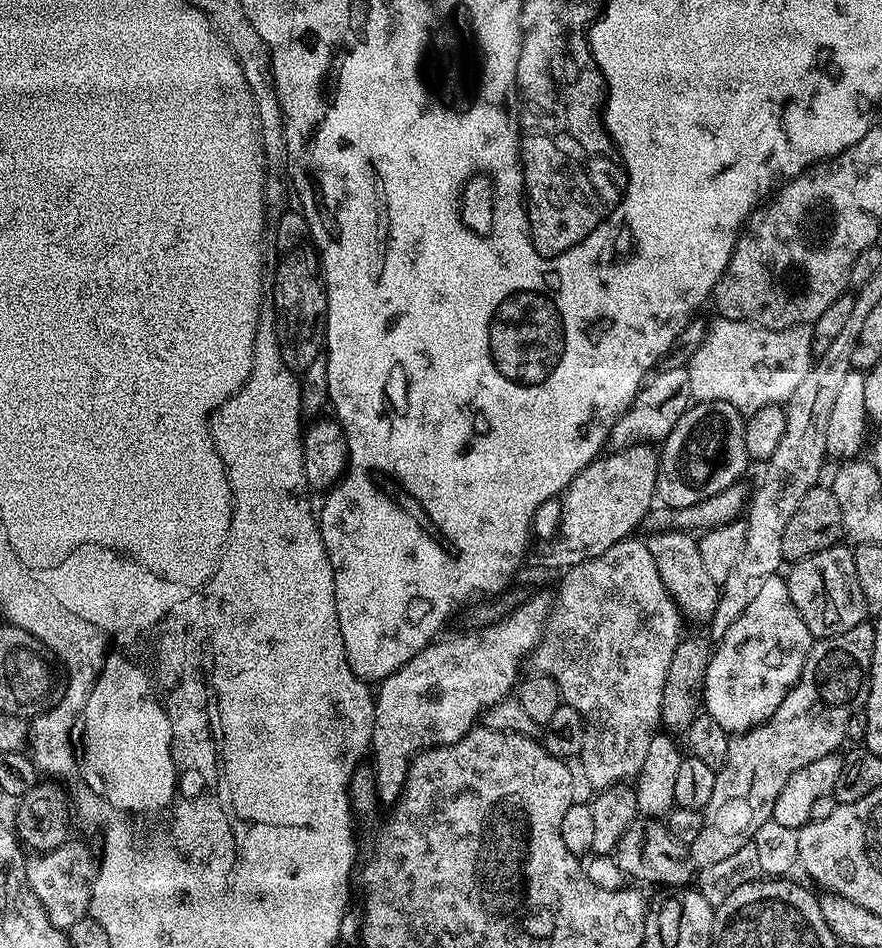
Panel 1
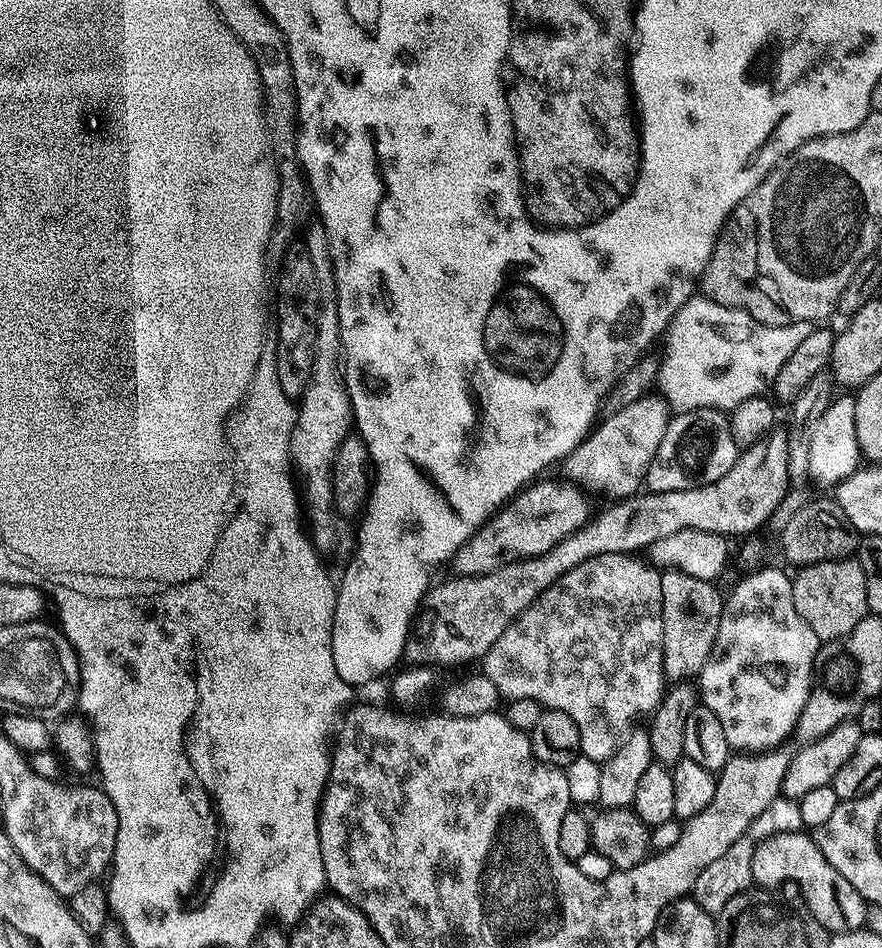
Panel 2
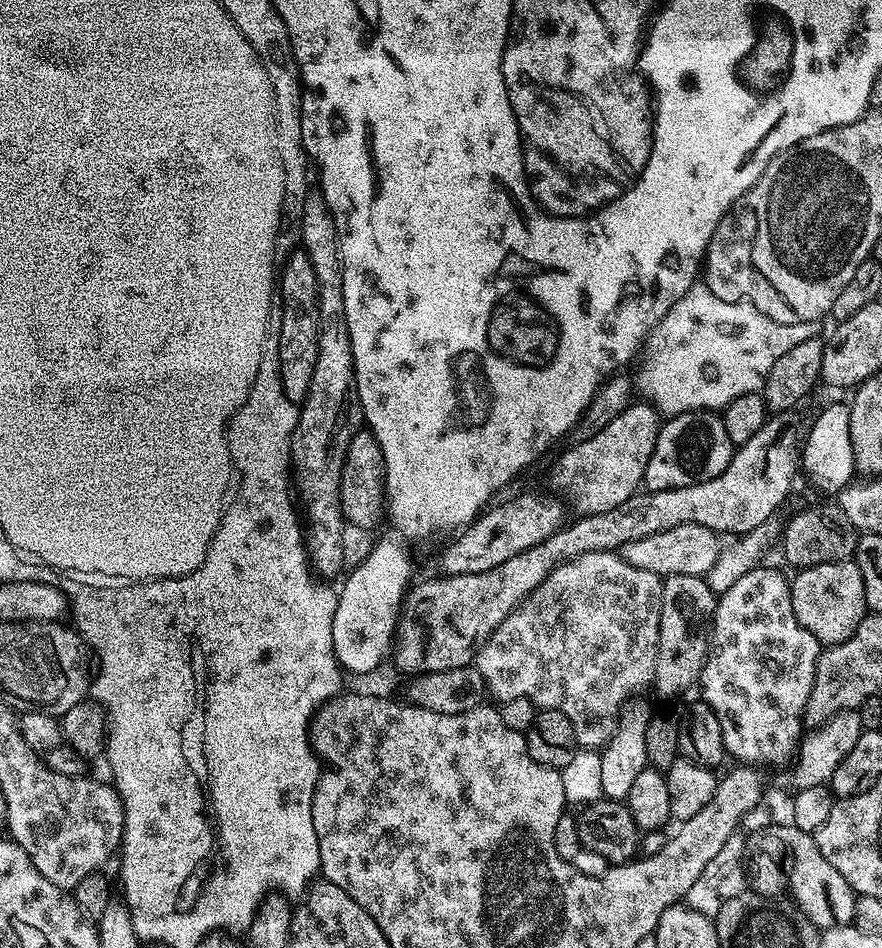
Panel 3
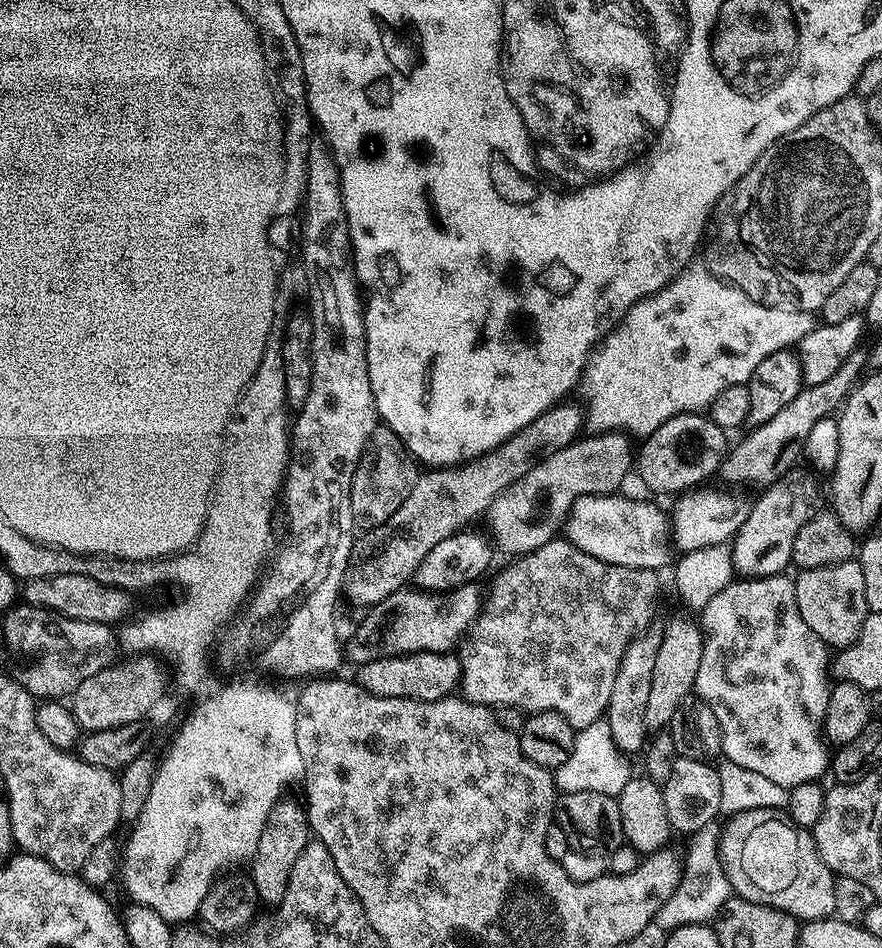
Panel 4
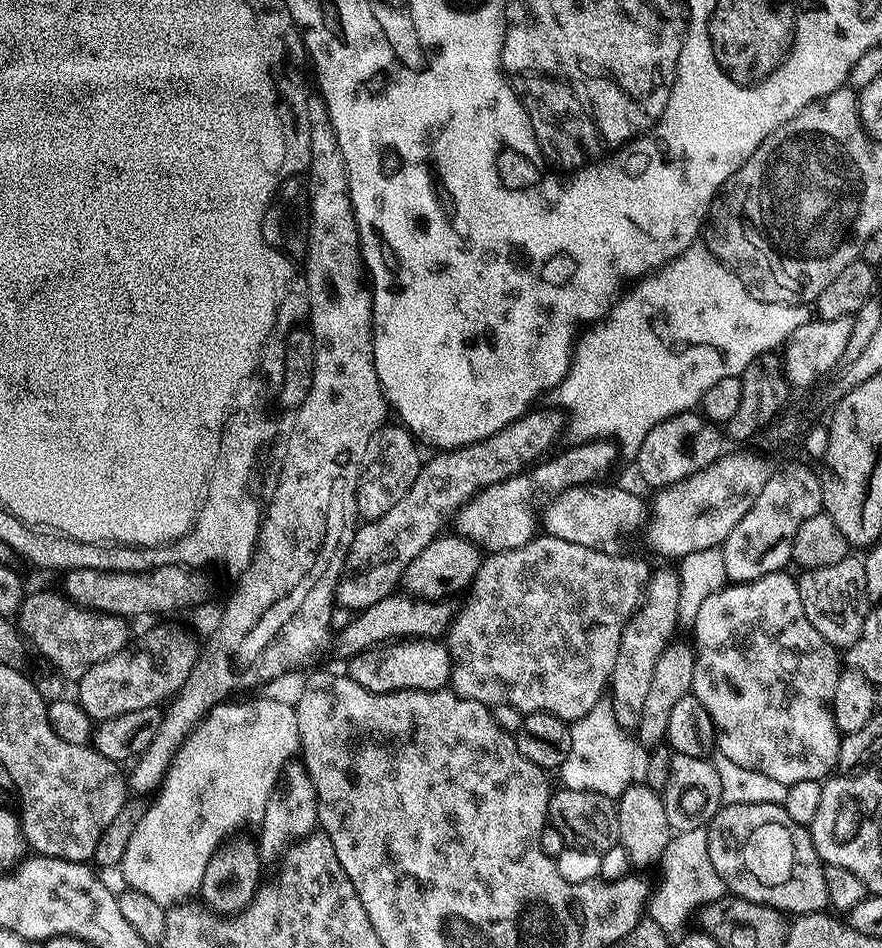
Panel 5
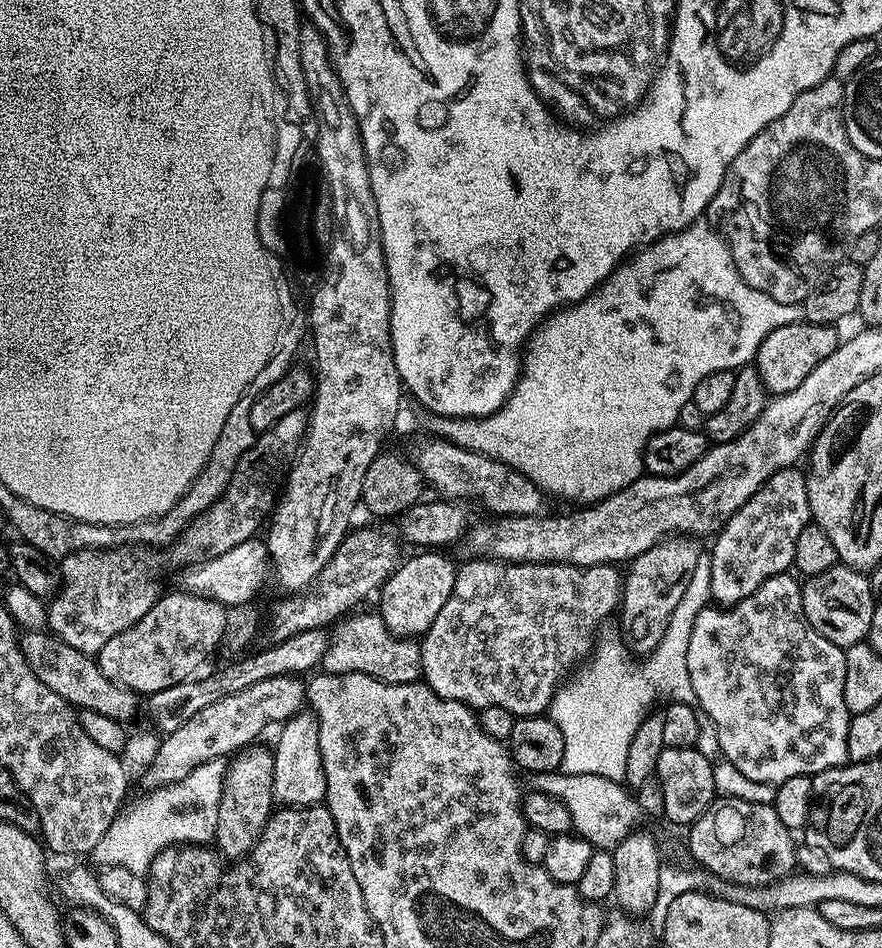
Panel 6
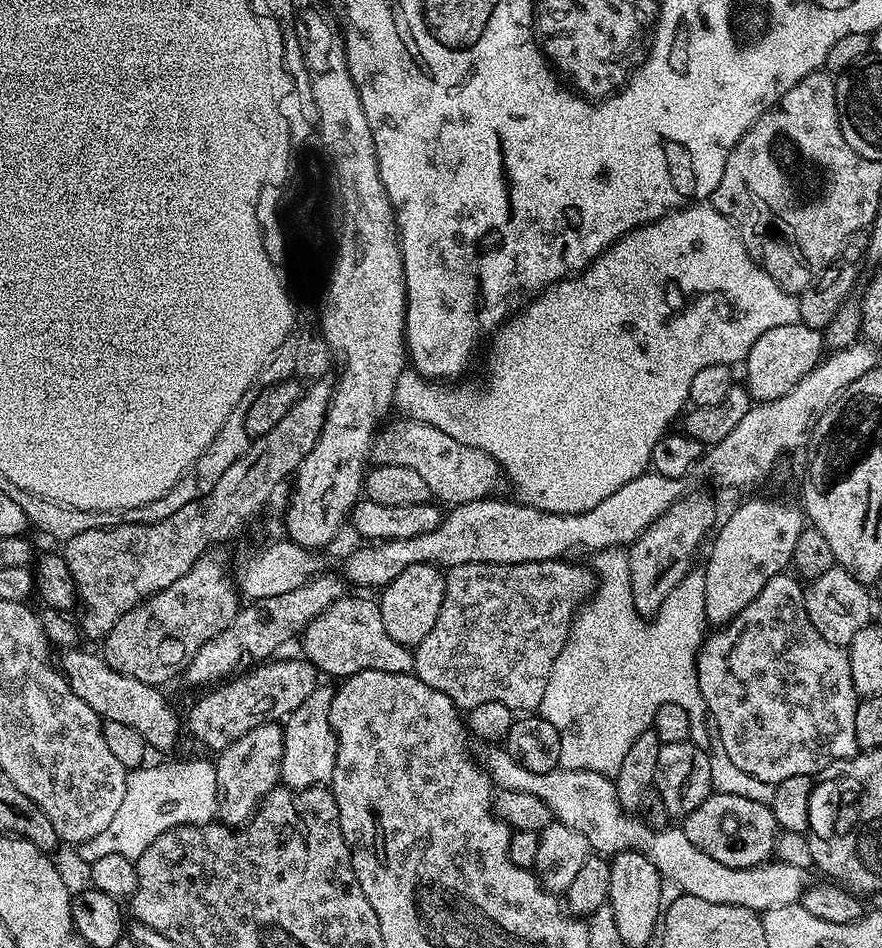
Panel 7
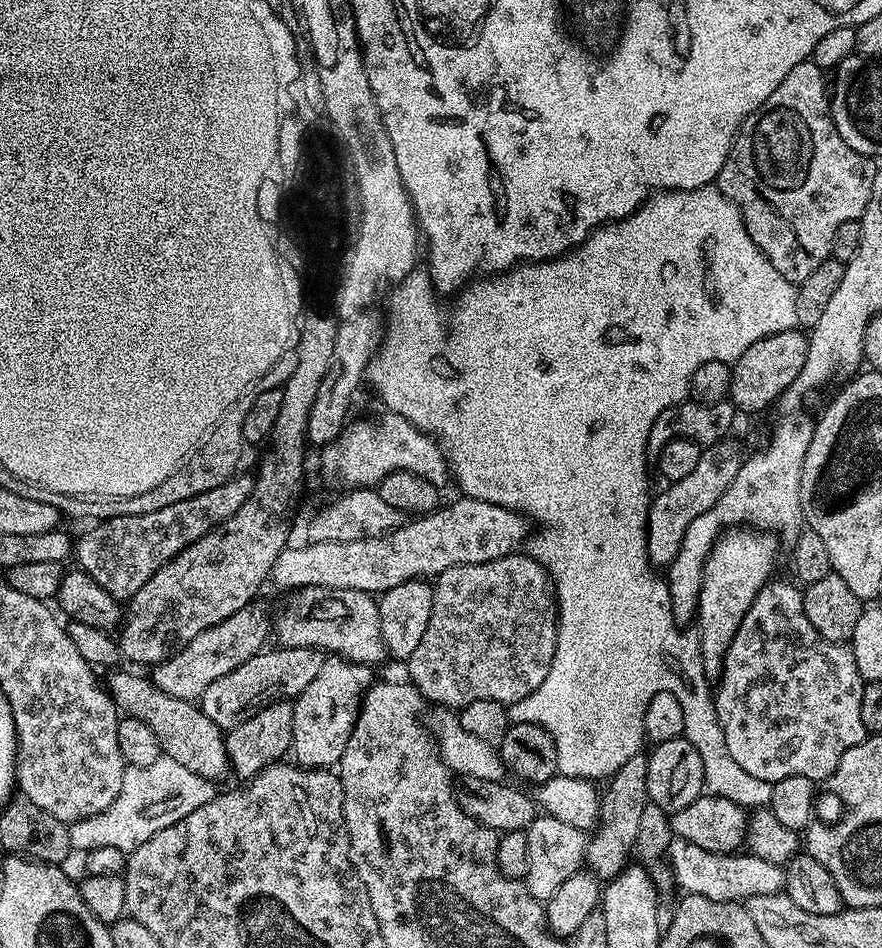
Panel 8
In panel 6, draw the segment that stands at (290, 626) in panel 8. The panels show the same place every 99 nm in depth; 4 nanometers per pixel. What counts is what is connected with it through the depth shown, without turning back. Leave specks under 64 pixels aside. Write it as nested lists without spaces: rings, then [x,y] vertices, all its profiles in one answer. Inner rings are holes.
[[[360,614],[349,615],[335,629],[337,632],[331,637],[328,652],[322,661],[323,671],[334,674],[370,674],[391,684],[417,683],[424,670],[421,645],[407,636],[396,636],[379,614],[356,615]]]

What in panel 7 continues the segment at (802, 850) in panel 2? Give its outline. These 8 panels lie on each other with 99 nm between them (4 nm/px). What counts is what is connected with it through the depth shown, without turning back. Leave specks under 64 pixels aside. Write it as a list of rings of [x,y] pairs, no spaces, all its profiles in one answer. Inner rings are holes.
[[[713,791],[704,799],[702,806],[694,806],[694,810],[683,817],[682,827],[686,838],[690,838],[702,854],[710,854],[710,858],[722,862],[724,866],[753,868],[767,864],[776,851],[778,825],[771,807],[750,798],[738,798],[738,794]]]

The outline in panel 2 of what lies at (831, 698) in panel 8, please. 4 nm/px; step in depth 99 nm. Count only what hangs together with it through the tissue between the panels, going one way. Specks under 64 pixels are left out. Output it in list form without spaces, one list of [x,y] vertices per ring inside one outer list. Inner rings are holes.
[[[760,568],[757,572],[749,574],[745,580],[740,580],[732,588],[732,593],[727,593],[724,609],[722,610],[722,622],[718,622],[718,634],[714,638],[714,646],[708,655],[708,661],[702,666],[698,677],[698,696],[702,701],[703,707],[714,710],[714,718],[718,718],[718,722],[722,722],[722,730],[726,734],[726,742],[730,742],[730,746],[734,750],[739,750],[744,754],[755,754],[765,750],[772,750],[777,747],[779,740],[784,740],[796,728],[796,723],[800,720],[800,715],[805,715],[808,706],[808,696],[812,693],[814,687],[814,677],[812,667],[814,666],[814,658],[819,650],[821,641],[818,634],[814,634],[814,630],[810,630],[810,626],[806,626],[806,622],[802,618],[802,614],[798,614],[798,610],[794,610],[794,590],[792,589],[793,577],[787,576],[780,568]]]

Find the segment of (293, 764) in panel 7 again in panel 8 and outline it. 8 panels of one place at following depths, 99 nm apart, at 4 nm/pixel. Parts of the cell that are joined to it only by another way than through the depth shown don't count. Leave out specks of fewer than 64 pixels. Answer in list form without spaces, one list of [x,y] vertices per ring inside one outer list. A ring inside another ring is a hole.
[[[329,655],[318,678],[306,686],[292,704],[294,726],[292,727],[291,755],[301,768],[327,768],[339,765],[346,750],[346,742],[356,725],[356,713],[365,692],[372,687],[373,669],[354,660],[342,660]]]

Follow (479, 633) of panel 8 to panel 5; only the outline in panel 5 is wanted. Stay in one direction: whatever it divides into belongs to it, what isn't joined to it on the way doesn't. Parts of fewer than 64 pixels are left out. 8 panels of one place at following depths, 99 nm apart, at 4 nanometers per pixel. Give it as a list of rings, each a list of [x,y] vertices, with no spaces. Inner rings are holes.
[[[547,534],[537,535],[529,544],[515,548],[509,552],[493,552],[485,555],[480,561],[480,569],[476,572],[466,595],[460,612],[455,613],[446,633],[448,652],[452,655],[451,691],[458,696],[465,696],[489,706],[509,704],[525,714],[530,712],[549,712],[559,720],[575,722],[582,719],[599,700],[605,699],[614,670],[614,662],[618,658],[618,646],[622,642],[622,630],[632,613],[640,607],[642,597],[650,575],[650,567],[644,560],[636,556],[612,556],[611,551],[599,548],[578,546],[578,542],[566,542],[562,538],[554,538]]]

